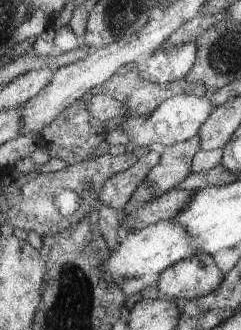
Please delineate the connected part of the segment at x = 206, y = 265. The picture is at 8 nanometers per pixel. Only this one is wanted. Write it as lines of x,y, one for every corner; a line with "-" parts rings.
202,252
159,273
156,285
162,295
183,302
215,292
223,285
225,275
214,257

